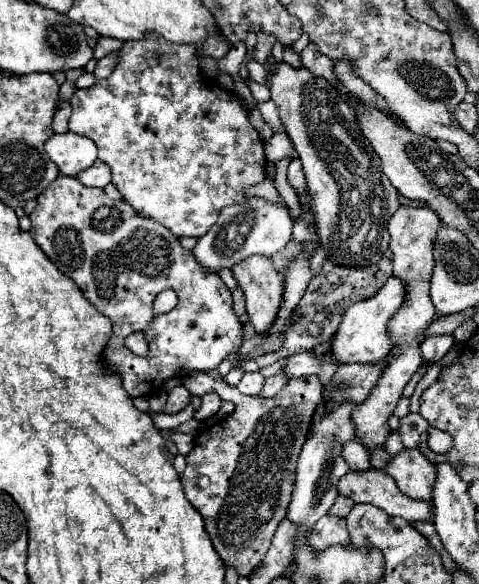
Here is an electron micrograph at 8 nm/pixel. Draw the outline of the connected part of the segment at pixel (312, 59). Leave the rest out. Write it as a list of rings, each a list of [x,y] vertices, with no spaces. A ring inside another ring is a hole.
[[[309,43],[303,51],[301,51],[301,63],[305,69],[309,69],[315,77],[323,77],[331,83],[335,83],[335,87],[341,89],[341,83],[335,79],[335,73],[333,73],[333,61],[327,59],[325,55],[317,53],[315,51],[315,43]]]

